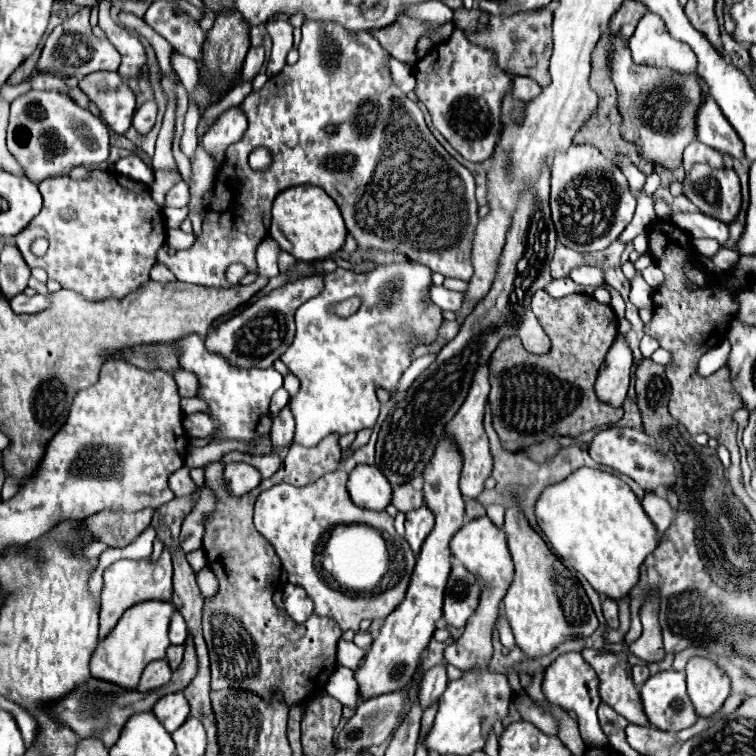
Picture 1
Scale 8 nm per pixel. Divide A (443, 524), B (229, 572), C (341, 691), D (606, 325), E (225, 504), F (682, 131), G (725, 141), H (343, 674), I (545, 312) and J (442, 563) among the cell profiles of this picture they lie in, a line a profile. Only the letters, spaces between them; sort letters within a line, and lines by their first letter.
A J
B E
C H
D I
F
G

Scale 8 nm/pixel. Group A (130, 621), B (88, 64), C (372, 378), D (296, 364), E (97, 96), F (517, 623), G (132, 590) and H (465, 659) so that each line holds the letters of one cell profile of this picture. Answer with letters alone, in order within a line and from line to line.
A
B
C D
E
F
G
H

